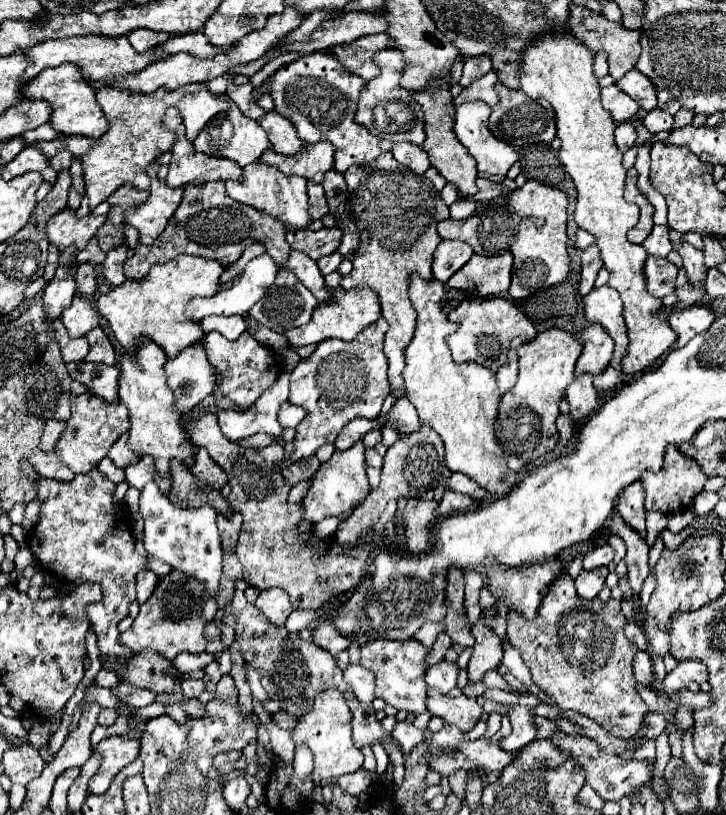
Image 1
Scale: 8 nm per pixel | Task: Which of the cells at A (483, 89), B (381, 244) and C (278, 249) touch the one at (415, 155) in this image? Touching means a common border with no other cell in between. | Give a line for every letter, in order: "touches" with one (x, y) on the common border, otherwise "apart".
A: apart
B: touches (405, 165)
C: apart

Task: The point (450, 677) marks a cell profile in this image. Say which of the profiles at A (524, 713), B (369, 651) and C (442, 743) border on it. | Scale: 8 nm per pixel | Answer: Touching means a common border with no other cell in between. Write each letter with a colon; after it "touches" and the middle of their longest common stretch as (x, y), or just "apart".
A: apart
B: touches (424, 679)
C: apart

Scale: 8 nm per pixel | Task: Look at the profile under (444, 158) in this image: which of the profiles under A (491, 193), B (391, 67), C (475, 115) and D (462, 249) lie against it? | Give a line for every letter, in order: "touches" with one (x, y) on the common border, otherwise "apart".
A: touches (476, 189)
B: touches (423, 116)
C: touches (461, 143)
D: apart

